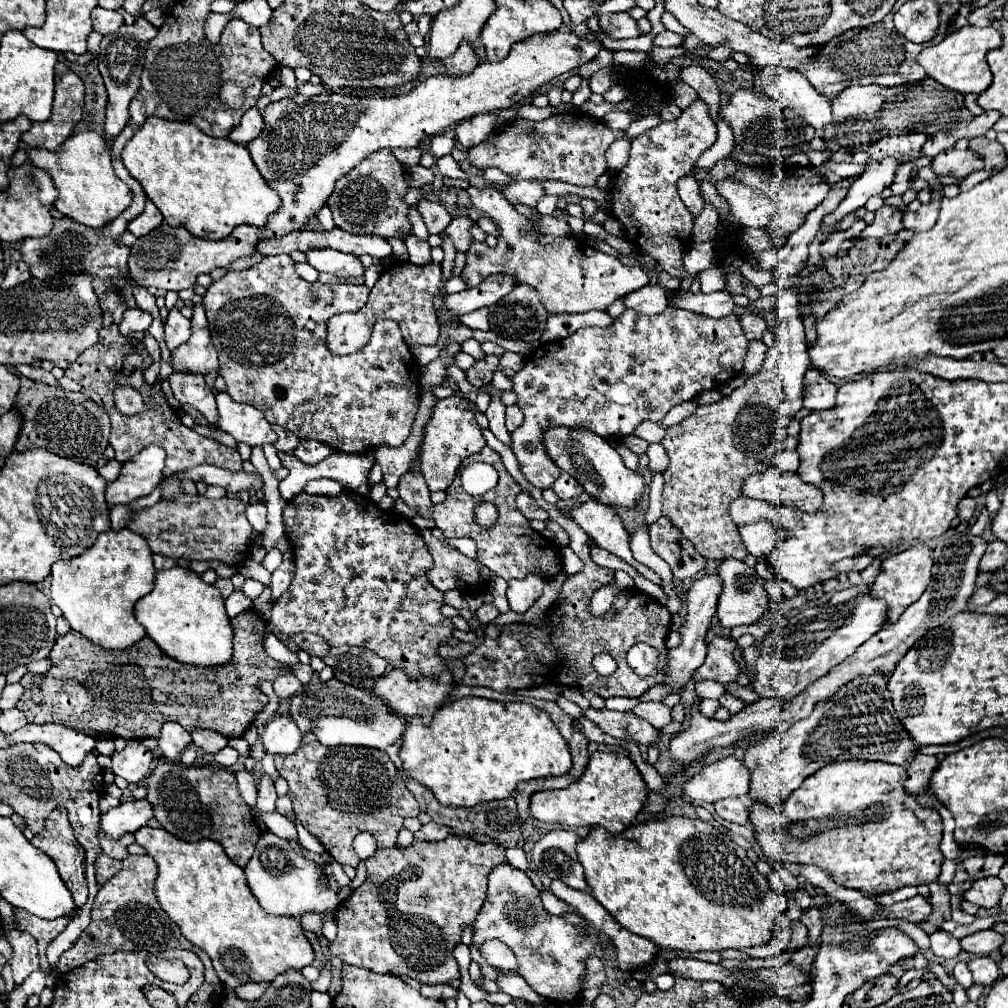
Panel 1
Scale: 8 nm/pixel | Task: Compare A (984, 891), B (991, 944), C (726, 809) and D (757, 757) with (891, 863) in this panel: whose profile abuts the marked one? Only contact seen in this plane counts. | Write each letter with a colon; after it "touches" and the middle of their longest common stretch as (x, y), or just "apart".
A: apart
B: apart
C: touches (748, 811)
D: touches (817, 770)

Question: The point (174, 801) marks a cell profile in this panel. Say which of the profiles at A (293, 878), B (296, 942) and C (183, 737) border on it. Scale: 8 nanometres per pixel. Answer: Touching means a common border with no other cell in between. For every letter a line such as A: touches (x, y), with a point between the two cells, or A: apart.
A: touches (254, 850)
B: touches (205, 839)
C: touches (170, 760)

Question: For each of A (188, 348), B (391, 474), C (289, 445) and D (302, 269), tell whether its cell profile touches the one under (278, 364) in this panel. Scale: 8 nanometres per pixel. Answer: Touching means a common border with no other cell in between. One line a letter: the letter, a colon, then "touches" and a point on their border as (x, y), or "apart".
A: touches (211, 335)
B: touches (410, 430)
C: touches (287, 429)
D: touches (301, 276)

